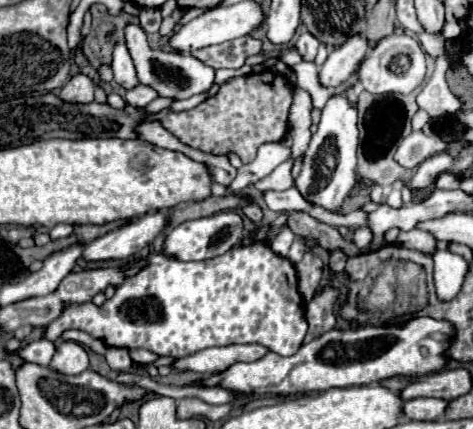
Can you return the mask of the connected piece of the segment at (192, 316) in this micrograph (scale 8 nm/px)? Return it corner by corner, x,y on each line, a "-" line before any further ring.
256,241
248,247
230,249
230,253
214,257
214,261
198,263
170,261
162,253
150,253
134,257
122,271
142,261
144,265
138,273
126,277
102,307
96,307
92,301
66,305
60,317
44,327
44,339
54,343
64,331
78,329
94,339
102,339
106,347
142,347
176,359
208,347
234,343
260,343
282,355
300,349
308,323
298,293
296,269
266,243

